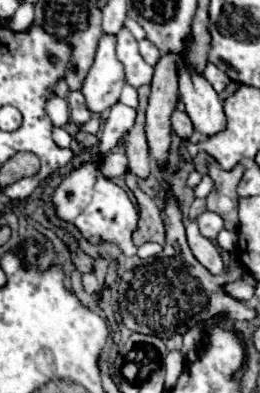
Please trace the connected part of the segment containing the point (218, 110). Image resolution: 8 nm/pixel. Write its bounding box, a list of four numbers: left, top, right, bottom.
[178,63,226,137]

